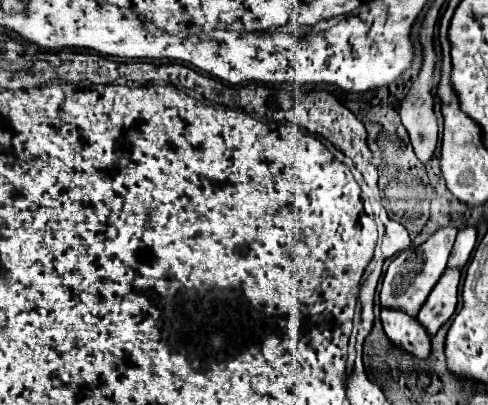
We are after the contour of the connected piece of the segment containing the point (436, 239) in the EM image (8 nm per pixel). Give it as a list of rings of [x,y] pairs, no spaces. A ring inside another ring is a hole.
[[[442,228],[436,234],[432,234],[422,246],[400,252],[392,260],[392,264],[388,266],[388,272],[384,276],[382,290],[380,290],[380,306],[398,308],[400,312],[410,312],[410,316],[416,316],[418,310],[422,308],[424,300],[428,298],[428,292],[432,292],[432,288],[440,280],[442,272],[446,270],[446,262],[448,262],[450,250],[454,246],[456,232],[458,232],[456,228]]]

